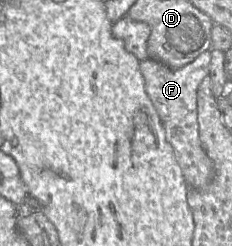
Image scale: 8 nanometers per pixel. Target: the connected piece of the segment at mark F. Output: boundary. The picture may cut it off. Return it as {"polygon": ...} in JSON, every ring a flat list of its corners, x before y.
{"polygon":[[207,50,192,62,180,69,171,69,161,62,146,59,139,63,139,68,145,82,145,91,152,101,165,130,166,139,174,150,176,160,181,168,188,188,202,188,208,185,214,177,214,166,202,147,199,138,199,123,197,109,197,90,204,77,209,75,211,51]]}

